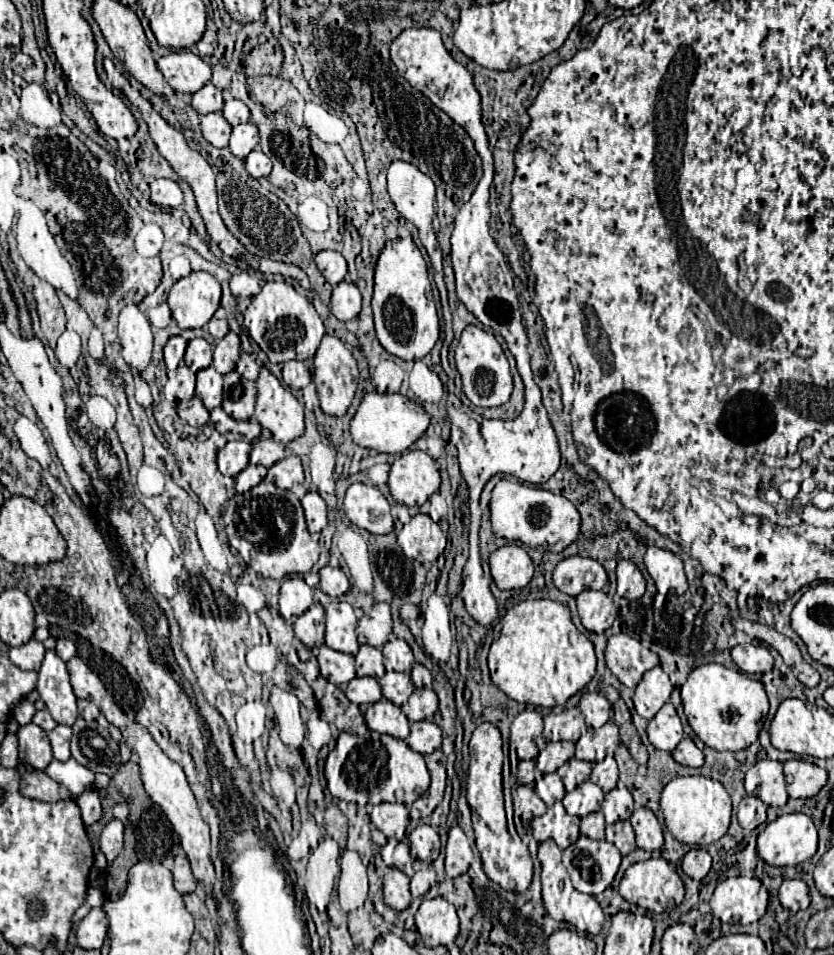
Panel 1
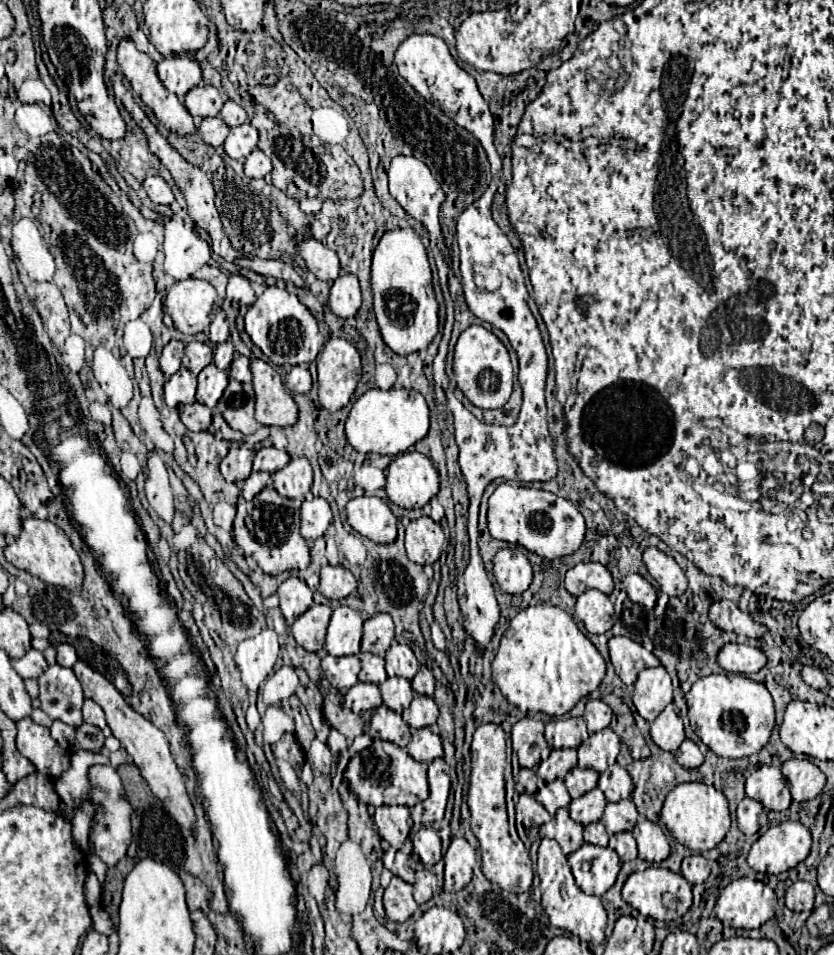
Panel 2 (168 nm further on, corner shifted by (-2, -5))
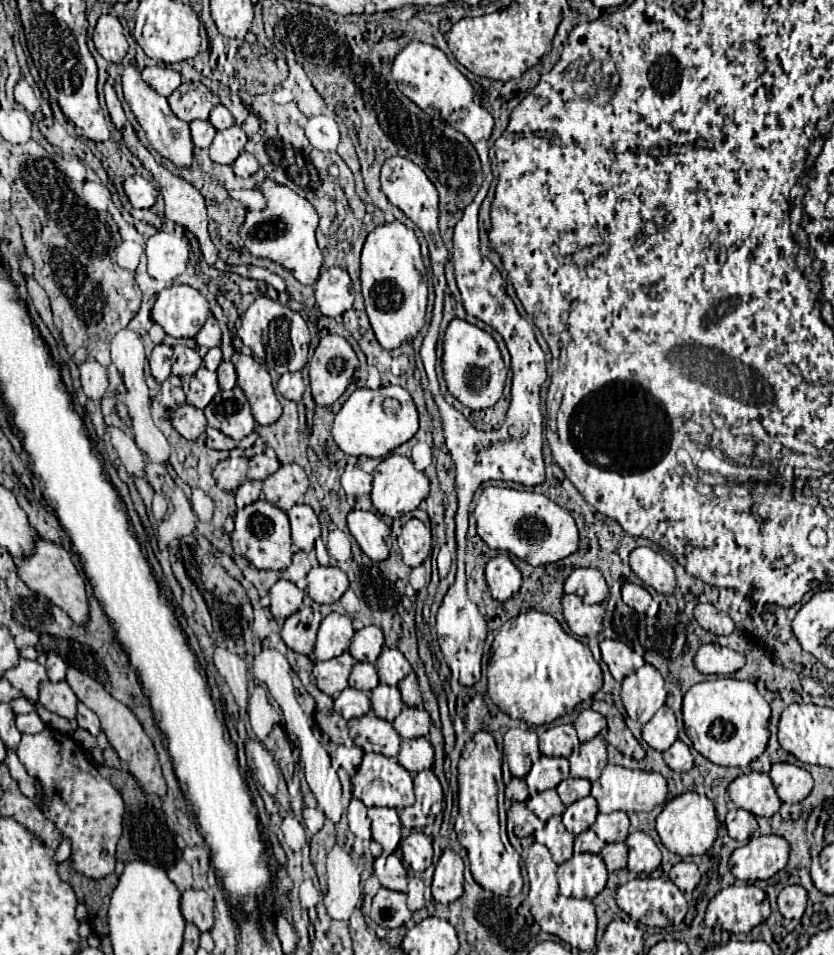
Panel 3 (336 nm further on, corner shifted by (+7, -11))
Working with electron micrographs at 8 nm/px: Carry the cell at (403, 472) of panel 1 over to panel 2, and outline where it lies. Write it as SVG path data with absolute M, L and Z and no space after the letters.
M408 450L398 454L386 468L388 500L400 508L422 508L438 494L438 470L424 454Z

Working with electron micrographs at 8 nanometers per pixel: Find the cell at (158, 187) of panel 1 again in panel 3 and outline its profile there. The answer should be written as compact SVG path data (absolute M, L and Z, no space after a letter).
M139 174L127 178L123 182L123 188L133 208L151 208L157 200L157 190L153 188L153 184Z

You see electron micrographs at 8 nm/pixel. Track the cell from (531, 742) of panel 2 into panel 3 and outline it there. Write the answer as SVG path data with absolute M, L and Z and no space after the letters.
M513 728L505 734L503 754L509 762L511 774L517 778L525 778L531 770L533 762L541 756L538 734L527 728Z

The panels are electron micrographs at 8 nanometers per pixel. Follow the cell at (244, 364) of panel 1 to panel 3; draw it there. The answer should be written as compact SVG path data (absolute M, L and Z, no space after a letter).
M221 362L221 366L217 368L217 376L219 376L219 386L223 390L231 390L237 384L235 366L231 362Z

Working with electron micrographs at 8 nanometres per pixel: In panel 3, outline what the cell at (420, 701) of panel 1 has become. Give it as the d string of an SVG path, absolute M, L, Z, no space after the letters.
M405 706L401 710L401 714L393 722L393 728L397 730L397 734L401 738L427 736L429 734L429 726L431 726L429 714L423 708L411 708L411 706Z

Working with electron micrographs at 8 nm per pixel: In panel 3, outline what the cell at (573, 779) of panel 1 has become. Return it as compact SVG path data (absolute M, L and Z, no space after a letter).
M569 776L557 786L557 792L559 792L559 798L563 800L563 804L571 806L573 802L577 802L579 798L585 798L591 792L591 782Z

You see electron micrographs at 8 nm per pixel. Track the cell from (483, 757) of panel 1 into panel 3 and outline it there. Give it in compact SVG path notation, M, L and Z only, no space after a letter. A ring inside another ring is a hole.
M485 730L475 732L471 742L463 748L461 760L458 762L459 816L455 820L455 832L461 846L467 850L475 882L479 882L479 886L483 886L485 890L491 890L493 894L517 896L523 888L523 878L519 868L520 856L515 856L516 851L510 844L506 831L506 786L502 779L501 765L502 754L497 750L493 736ZM497 801L499 816L497 816Z

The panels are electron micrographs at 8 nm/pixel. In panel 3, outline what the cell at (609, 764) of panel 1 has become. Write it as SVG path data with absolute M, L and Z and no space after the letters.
M607 764L601 778L593 782L591 796L599 804L599 812L649 812L653 806L661 804L667 796L667 782L657 772L641 772L641 770L629 770L623 766Z

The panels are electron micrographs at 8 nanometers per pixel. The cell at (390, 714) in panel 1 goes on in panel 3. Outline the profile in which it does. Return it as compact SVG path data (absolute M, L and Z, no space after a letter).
M369 712L361 718L351 720L349 724L351 738L359 748L365 752L379 752L383 756L397 756L401 736L387 720L377 718L373 712Z

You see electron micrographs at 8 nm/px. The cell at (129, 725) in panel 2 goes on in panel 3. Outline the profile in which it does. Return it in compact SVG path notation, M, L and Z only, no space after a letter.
M69 668L67 670L67 684L73 688L75 696L91 710L95 710L95 714L99 716L101 720L101 730L107 734L107 740L111 742L111 746L115 748L115 752L119 754L119 758L129 766L129 772L135 776L135 780L141 784L141 788L147 792L147 794L153 794L153 796L165 796L167 794L167 784L165 784L165 778L161 774L161 766L159 766L159 758L157 758L157 752L153 748L153 742L151 738L145 734L143 726L139 724L139 720L133 716L133 712L121 704L119 700L115 700L97 680L93 680L89 674L83 674L79 672L77 668Z

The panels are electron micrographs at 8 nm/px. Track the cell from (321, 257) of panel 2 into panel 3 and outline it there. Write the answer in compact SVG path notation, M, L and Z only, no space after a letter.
M271 180L261 182L261 192L267 198L267 208L263 212L247 212L241 226L245 246L253 256L263 256L285 266L301 284L315 284L323 266L323 256L315 242L315 228L319 222L317 212L305 198Z

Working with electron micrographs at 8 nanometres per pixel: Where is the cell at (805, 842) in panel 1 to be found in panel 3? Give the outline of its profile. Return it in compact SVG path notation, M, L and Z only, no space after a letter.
M759 836L731 854L729 868L735 878L745 882L769 880L789 862L789 842L783 836Z

